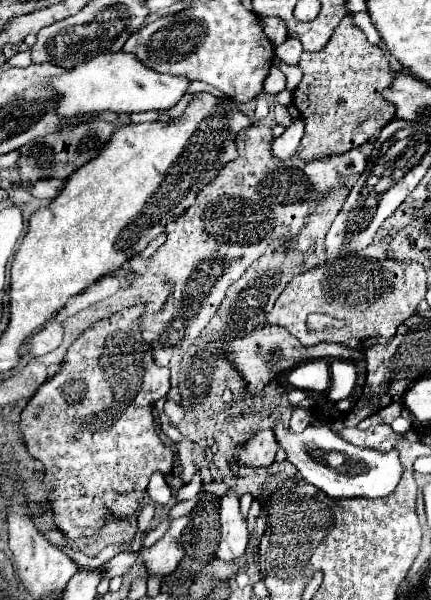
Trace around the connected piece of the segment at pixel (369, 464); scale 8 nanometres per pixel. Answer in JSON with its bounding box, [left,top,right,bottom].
[273,418,403,500]

